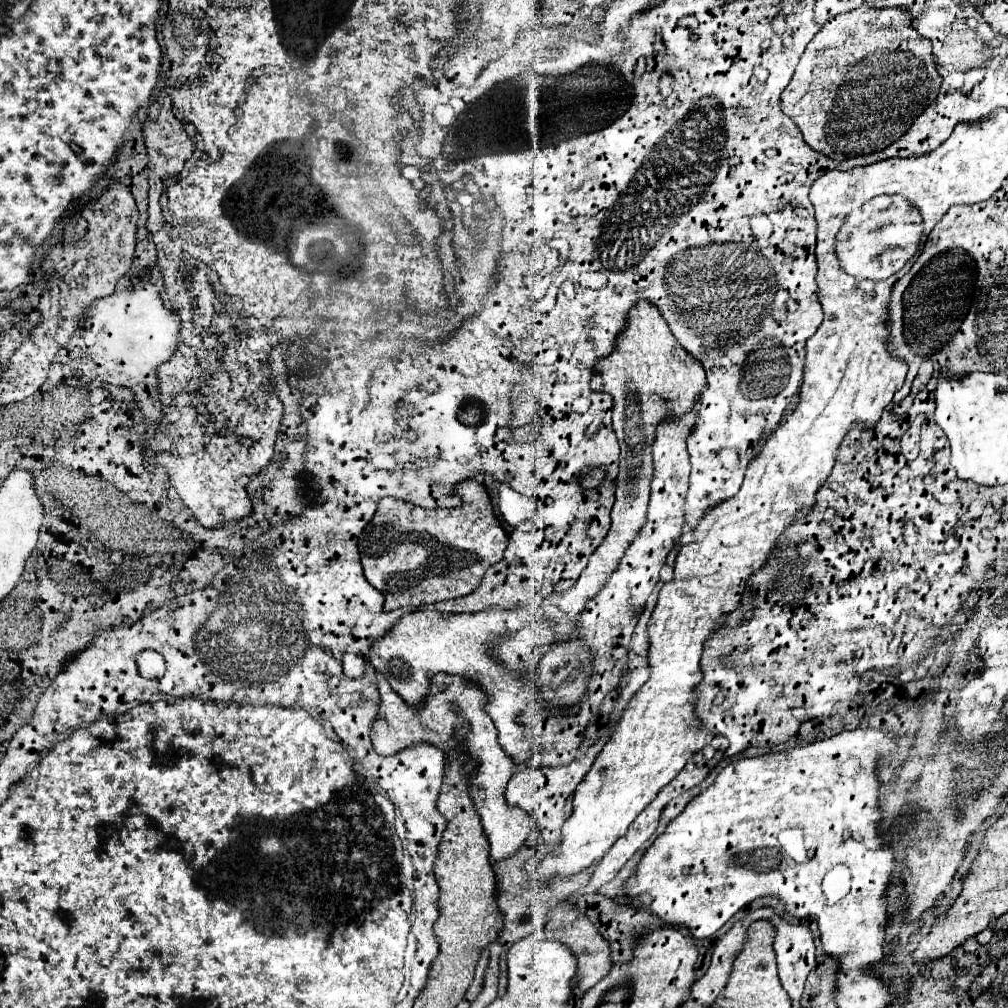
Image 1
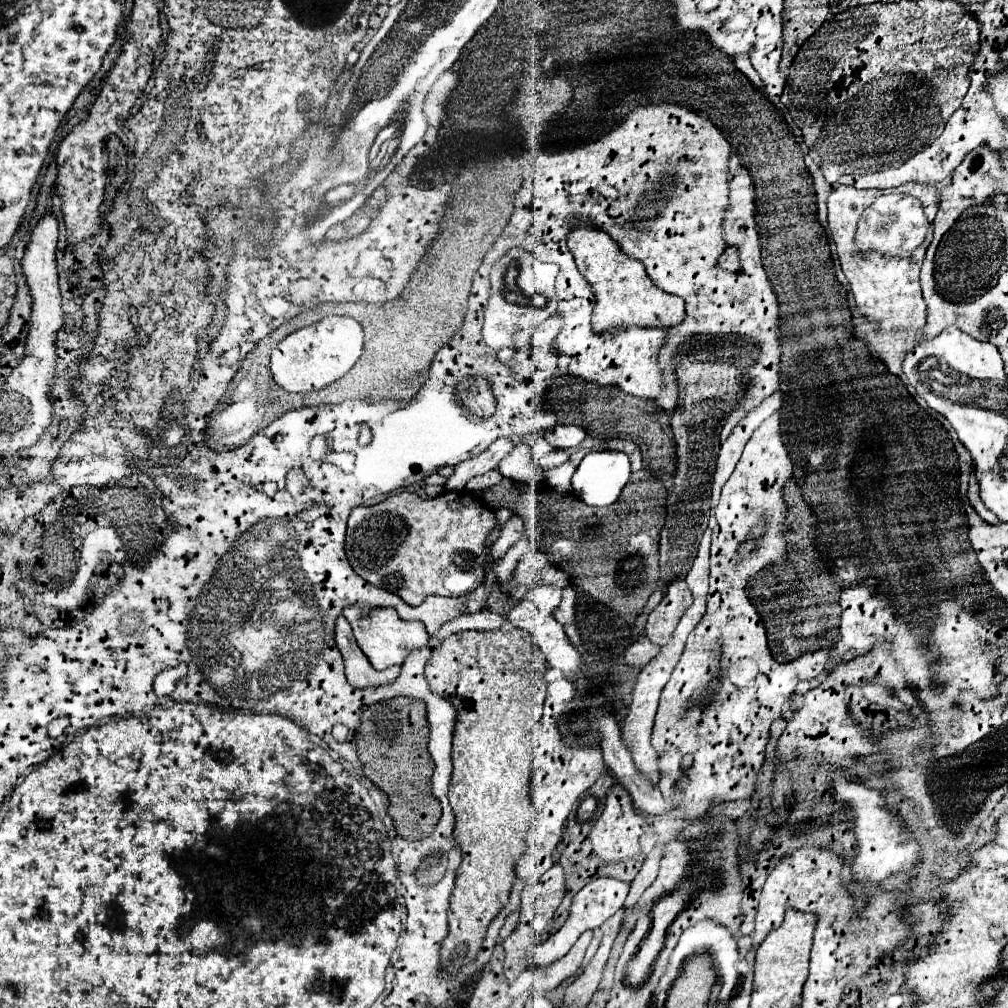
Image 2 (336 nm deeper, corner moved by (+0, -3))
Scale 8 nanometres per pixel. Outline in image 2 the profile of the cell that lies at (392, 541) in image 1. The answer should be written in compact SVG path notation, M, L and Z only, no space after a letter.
M447 490L435 498L419 498L411 492L399 492L389 496L385 502L379 502L375 506L357 506L351 512L345 552L353 570L363 580L397 594L409 606L419 606L431 594L465 596L483 584L491 558L487 550L487 538L495 528L497 518L493 510L487 508L481 496L473 496L471 490Z

